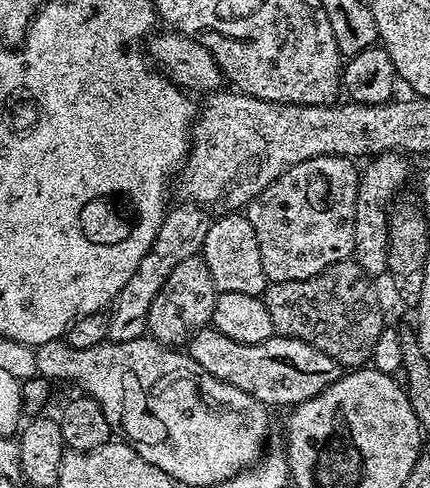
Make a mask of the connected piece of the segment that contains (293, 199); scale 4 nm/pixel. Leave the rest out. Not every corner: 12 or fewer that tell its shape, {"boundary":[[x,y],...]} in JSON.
{"boundary":[[336,154],[245,207],[268,283],[354,255],[360,176]]}

